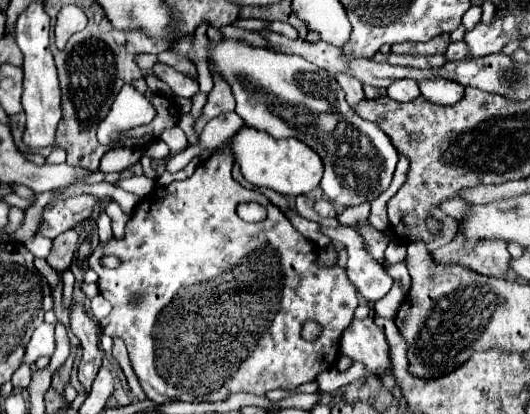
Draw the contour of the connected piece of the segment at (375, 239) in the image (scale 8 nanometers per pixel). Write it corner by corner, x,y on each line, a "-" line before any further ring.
359,225
359,233
363,233
363,241
367,241
367,247
371,249
371,255
379,261
379,265
385,265
385,249
389,245
389,237
383,231
371,229
371,225

